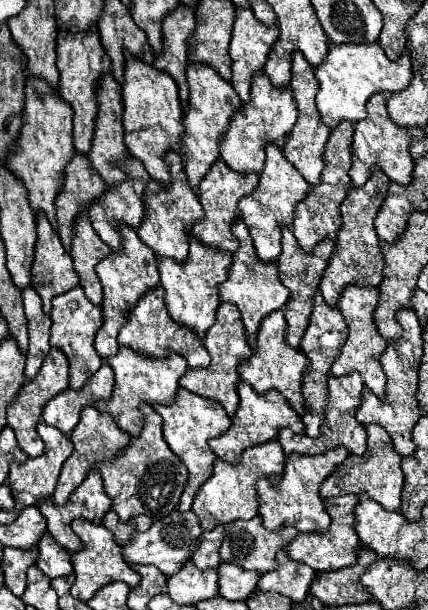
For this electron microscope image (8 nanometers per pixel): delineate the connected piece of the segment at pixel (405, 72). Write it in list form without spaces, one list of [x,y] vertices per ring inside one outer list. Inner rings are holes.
[[[341,44],[341,46],[329,46],[329,54],[325,62],[315,68],[315,78],[319,82],[317,92],[317,110],[323,118],[323,122],[333,130],[333,126],[339,126],[339,122],[359,122],[367,118],[365,104],[367,100],[377,92],[395,94],[409,86],[411,82],[411,62],[407,56],[401,56],[397,62],[391,62],[385,52],[379,48],[379,44]]]

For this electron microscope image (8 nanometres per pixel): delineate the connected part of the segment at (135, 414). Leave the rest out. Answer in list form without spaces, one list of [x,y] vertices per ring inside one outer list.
[[[121,346],[119,354],[111,356],[107,362],[115,372],[113,398],[109,402],[103,402],[103,406],[95,406],[95,408],[99,412],[111,414],[119,430],[127,432],[131,438],[137,438],[145,426],[145,418],[139,406],[141,404],[151,404],[151,406],[173,404],[179,390],[179,380],[187,374],[187,362],[179,354],[169,354],[169,358],[143,358],[141,354],[125,346]]]

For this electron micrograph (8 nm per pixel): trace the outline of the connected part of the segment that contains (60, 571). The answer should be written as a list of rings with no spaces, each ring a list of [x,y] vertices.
[[[45,534],[39,540],[39,558],[37,558],[37,566],[43,570],[43,574],[47,574],[51,580],[59,578],[59,576],[69,576],[73,574],[73,562],[71,562],[71,552],[65,550],[63,546],[59,546],[55,542],[55,538],[51,538],[51,534]]]

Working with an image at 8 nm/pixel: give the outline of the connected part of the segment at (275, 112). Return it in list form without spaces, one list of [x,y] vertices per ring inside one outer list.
[[[259,72],[253,76],[251,84],[251,100],[249,104],[241,106],[241,110],[231,118],[231,126],[225,132],[221,140],[221,160],[239,174],[259,174],[263,170],[265,162],[265,148],[269,144],[275,144],[279,148],[285,146],[287,134],[293,128],[293,122],[297,120],[297,106],[291,96],[289,88],[273,88],[269,78]]]

